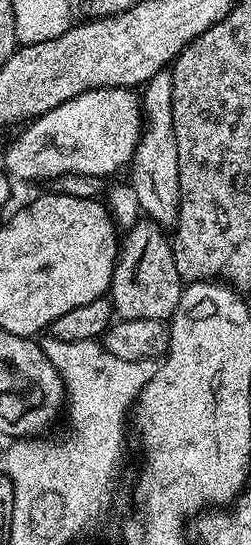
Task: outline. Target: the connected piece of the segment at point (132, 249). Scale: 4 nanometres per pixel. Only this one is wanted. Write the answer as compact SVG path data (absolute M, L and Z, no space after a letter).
M143 217L122 236L109 292L111 306L119 319L167 321L178 309L185 284L173 261L172 240L163 235L164 228Z

